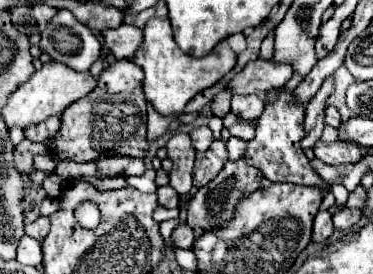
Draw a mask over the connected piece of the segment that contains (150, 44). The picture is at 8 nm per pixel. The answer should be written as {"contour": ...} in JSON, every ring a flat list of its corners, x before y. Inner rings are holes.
{"contour":[[151,18,147,26,143,28,143,44,137,48,133,62,143,68,145,82,143,92,145,98,153,104,153,108,163,116,177,116,183,112,185,104,205,88,219,82,237,62,237,54,229,48,227,40,219,42,207,56,195,58,179,50,179,46,173,40,169,18]]}

